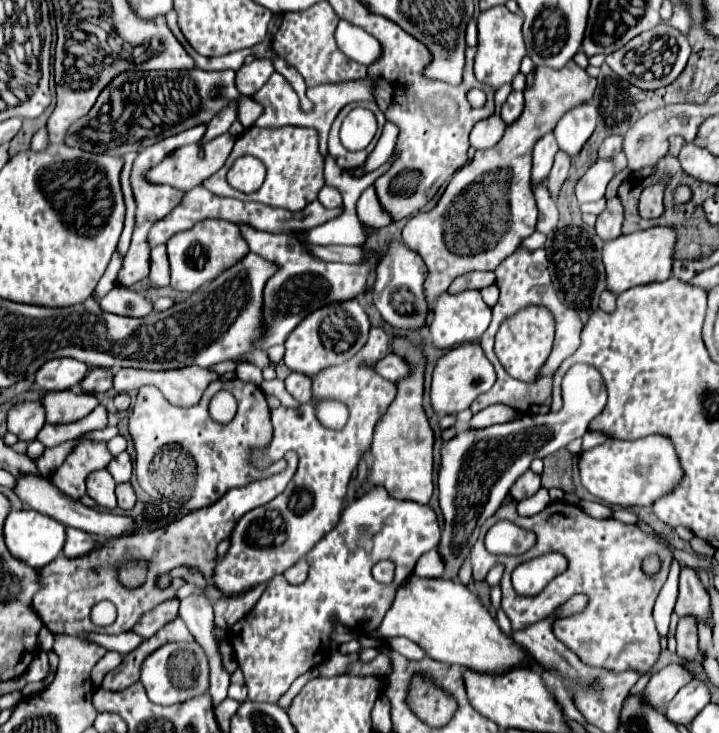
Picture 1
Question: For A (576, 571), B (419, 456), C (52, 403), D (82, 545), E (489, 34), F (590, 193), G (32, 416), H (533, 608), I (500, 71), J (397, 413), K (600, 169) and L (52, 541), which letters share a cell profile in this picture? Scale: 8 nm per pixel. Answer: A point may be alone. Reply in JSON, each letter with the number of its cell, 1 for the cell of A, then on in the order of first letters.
{"A":1,"B":2,"C":3,"D":4,"E":5,"F":6,"G":7,"H":1,"I":5,"J":2,"K":6,"L":8}

